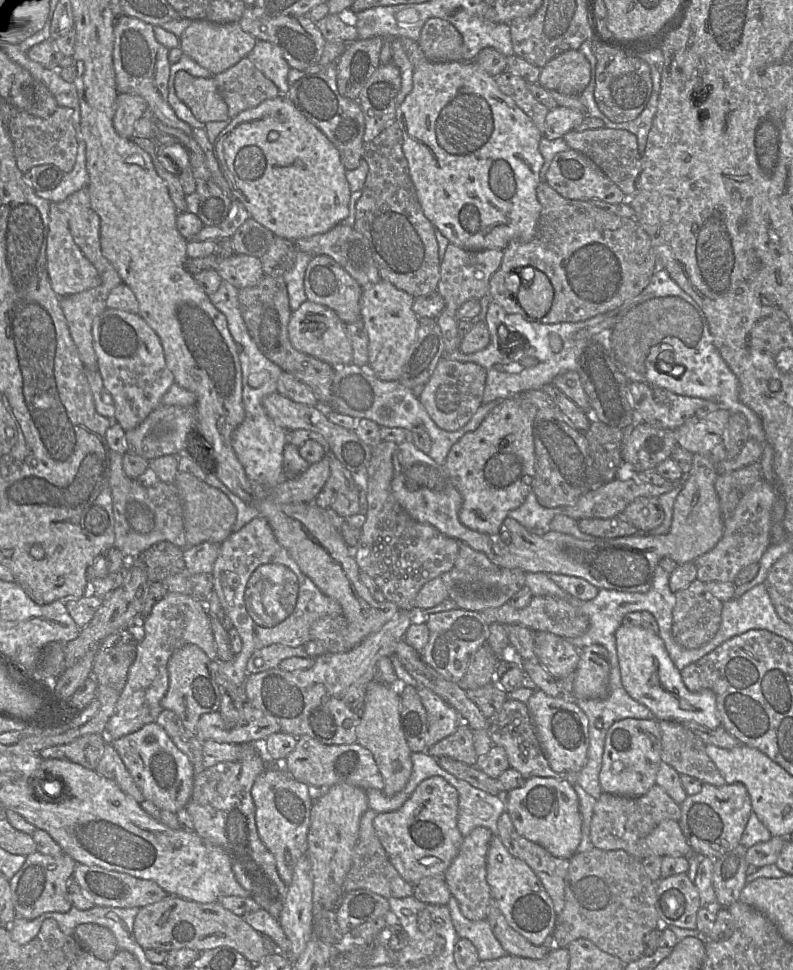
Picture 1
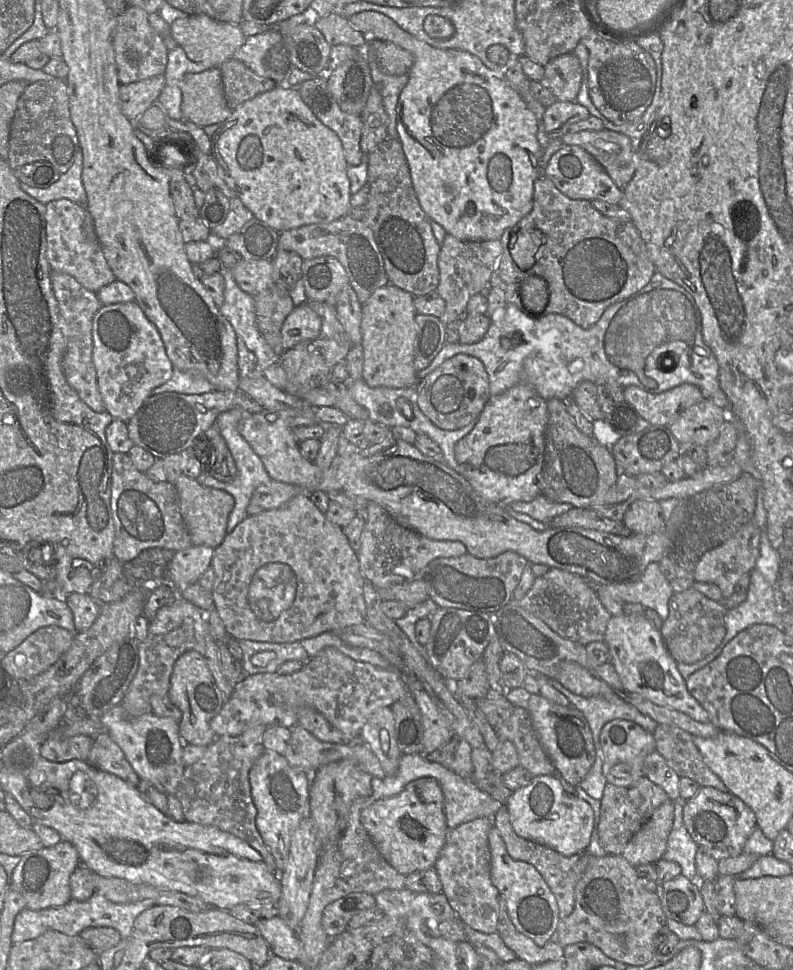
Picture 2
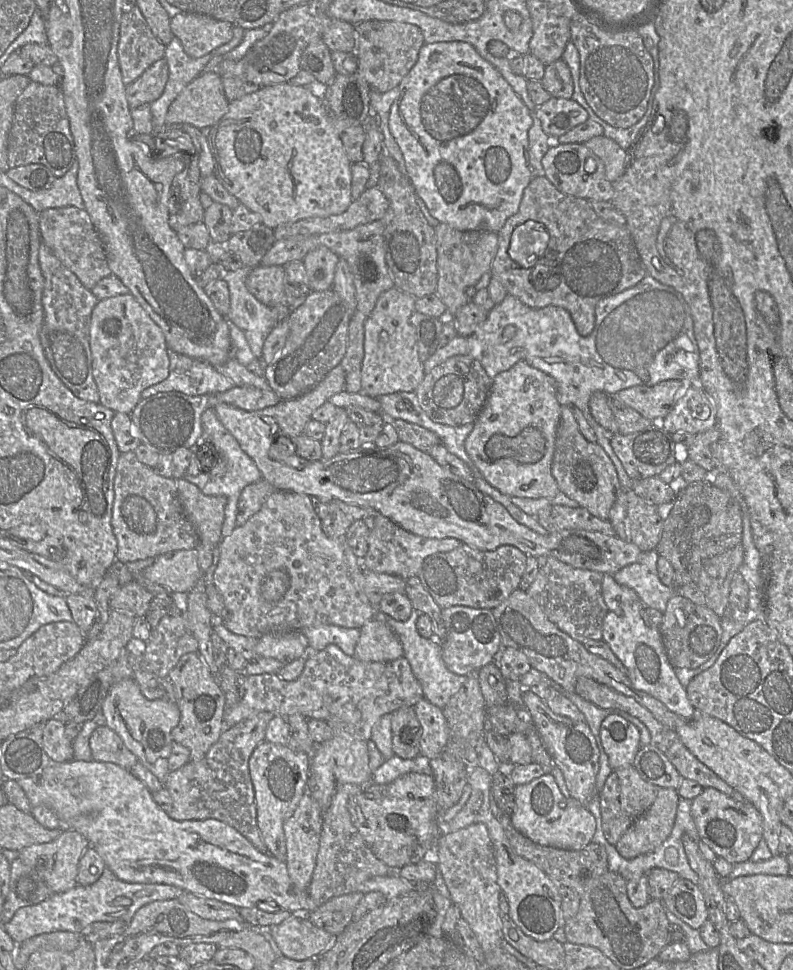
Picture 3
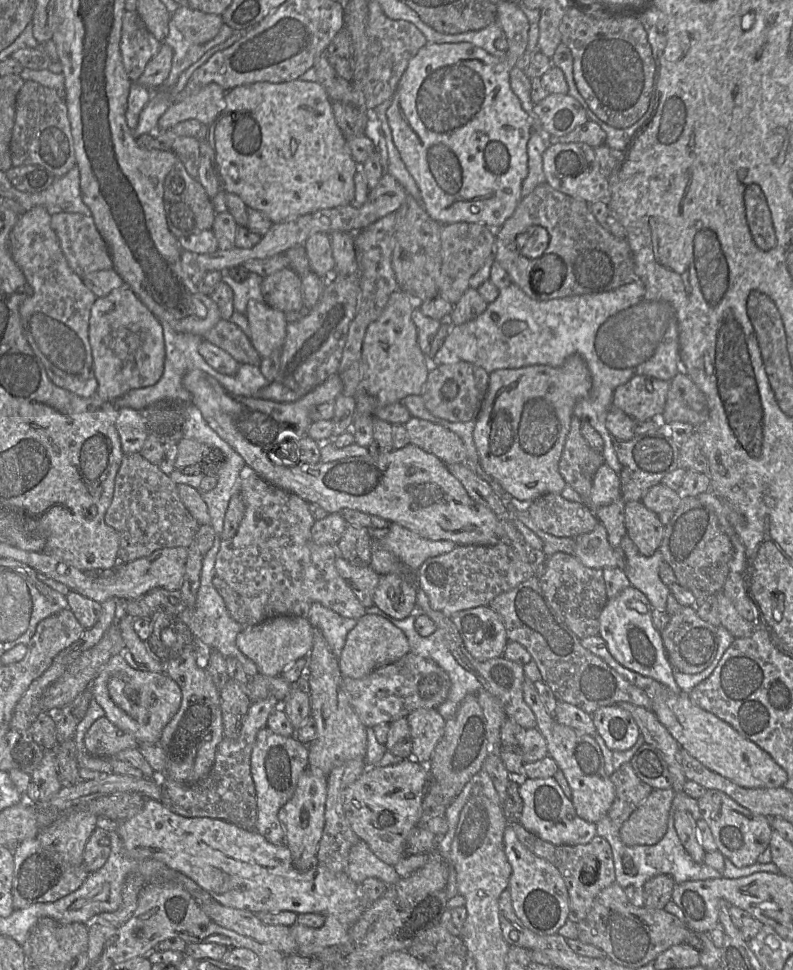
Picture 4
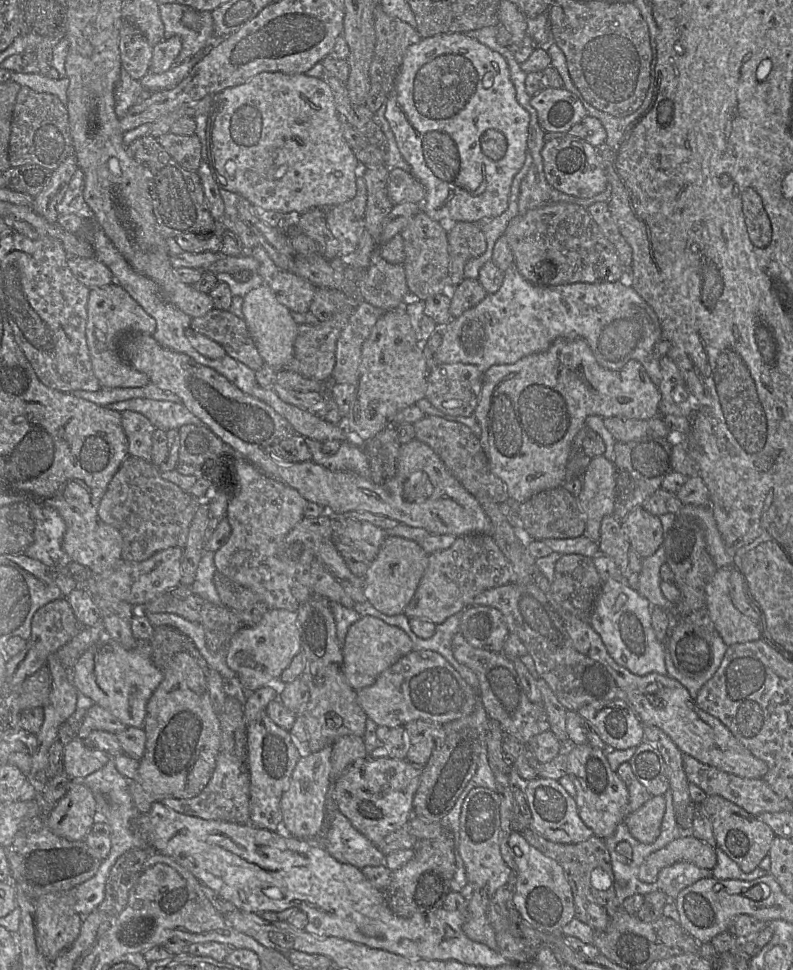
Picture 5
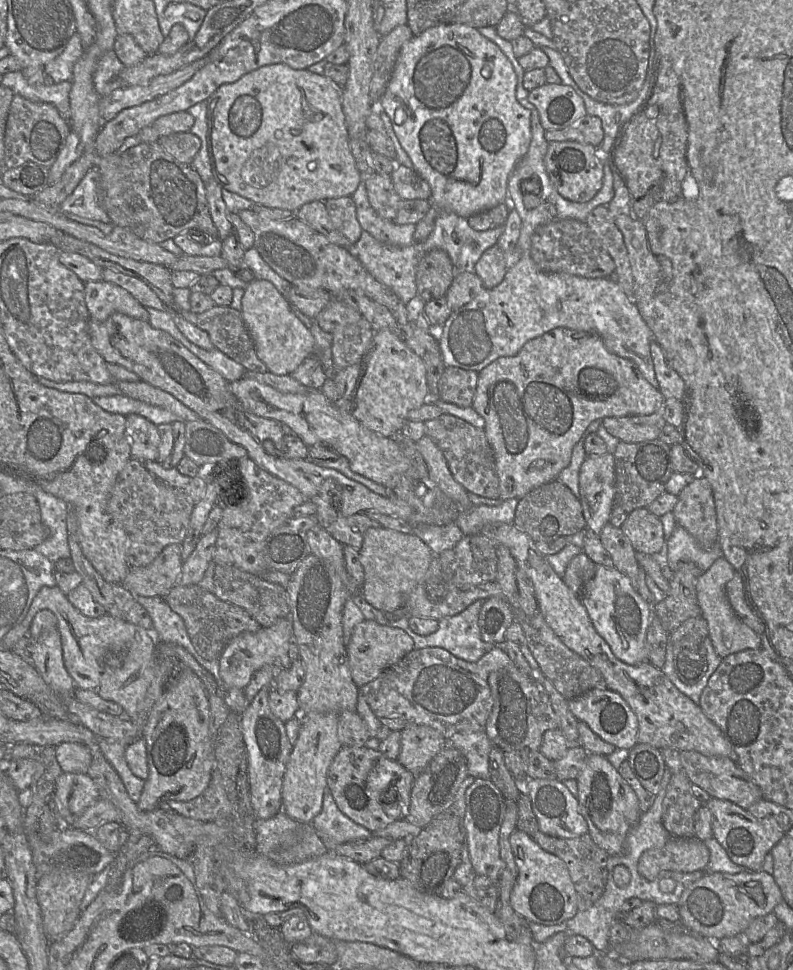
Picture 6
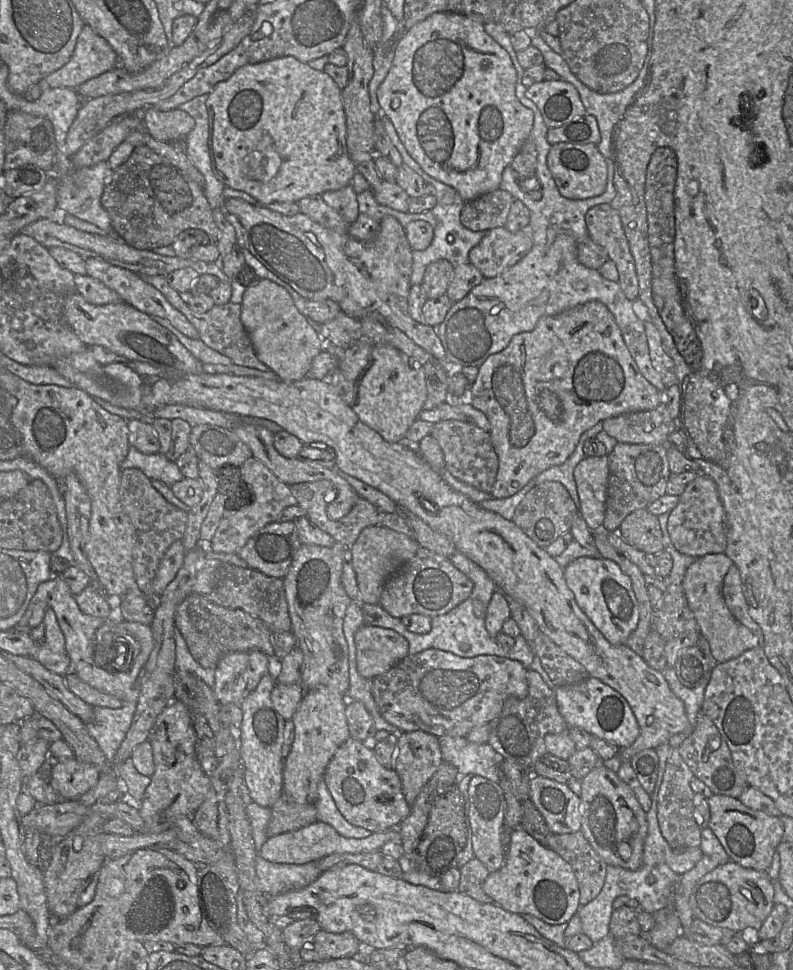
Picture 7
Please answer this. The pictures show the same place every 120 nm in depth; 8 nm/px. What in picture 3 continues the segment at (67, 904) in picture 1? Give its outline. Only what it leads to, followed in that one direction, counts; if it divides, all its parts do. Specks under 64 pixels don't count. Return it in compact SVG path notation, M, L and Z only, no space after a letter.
M65 830L53 841L33 844L23 848L19 857L53 891L63 893L77 885L78 865L83 853L89 847L88 840L75 830Z

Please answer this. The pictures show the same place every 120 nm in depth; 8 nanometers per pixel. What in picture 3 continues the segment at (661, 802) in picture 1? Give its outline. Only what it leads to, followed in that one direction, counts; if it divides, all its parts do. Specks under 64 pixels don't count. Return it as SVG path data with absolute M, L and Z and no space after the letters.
M633 764L612 771L599 792L602 830L610 844L616 846L633 822L653 804L659 788L645 781Z

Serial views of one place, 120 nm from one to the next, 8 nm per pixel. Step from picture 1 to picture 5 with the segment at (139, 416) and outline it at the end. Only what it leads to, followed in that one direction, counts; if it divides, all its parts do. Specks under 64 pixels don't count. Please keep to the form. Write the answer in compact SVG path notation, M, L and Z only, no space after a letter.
M116 282L108 286L89 288L86 321L86 341L92 369L101 388L137 388L149 384L149 377L123 360L119 343L129 334L153 335L156 321Z

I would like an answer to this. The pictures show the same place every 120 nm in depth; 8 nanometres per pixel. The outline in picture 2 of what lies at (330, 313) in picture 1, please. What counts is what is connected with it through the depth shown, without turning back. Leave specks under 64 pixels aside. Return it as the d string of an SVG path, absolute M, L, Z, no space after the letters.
M307 304L295 307L281 328L282 345L289 350L299 343L316 339L321 332L321 318Z

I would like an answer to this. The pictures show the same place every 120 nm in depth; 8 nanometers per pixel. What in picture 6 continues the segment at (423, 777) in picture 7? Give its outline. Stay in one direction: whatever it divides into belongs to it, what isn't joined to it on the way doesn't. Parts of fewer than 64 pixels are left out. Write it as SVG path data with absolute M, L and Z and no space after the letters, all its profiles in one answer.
M410 725L401 731L398 762L418 775L433 757L446 746L446 738L427 725Z

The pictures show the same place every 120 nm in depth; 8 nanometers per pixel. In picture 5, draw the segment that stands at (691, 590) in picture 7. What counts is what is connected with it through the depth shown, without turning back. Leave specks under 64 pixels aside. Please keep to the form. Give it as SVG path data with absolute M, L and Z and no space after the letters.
M722 567L707 584L706 605L715 631L727 646L762 638L759 623L742 614L729 596L729 577L733 567Z

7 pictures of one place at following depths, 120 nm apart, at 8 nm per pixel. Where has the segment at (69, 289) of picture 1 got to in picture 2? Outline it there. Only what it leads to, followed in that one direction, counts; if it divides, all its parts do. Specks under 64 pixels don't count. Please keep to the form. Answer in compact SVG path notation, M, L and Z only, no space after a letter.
M67 199L45 205L46 258L52 271L72 276L85 289L96 293L116 280L94 231L94 223L85 205Z

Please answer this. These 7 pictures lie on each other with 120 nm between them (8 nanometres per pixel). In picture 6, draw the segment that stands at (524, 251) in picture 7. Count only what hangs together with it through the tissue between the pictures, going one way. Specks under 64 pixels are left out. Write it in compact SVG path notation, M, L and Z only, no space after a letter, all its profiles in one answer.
M497 244L488 248L475 265L475 273L482 280L484 287L492 289L498 286L504 279L507 271L521 258L521 250L515 247L511 251L503 251Z

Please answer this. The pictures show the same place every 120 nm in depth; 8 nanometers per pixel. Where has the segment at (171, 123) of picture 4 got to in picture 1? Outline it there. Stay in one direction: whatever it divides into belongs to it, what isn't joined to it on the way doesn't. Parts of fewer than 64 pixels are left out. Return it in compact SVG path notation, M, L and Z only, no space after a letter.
M180 70L175 76L174 89L177 97L200 122L206 124L230 119L227 104L218 92L213 76L195 77Z

